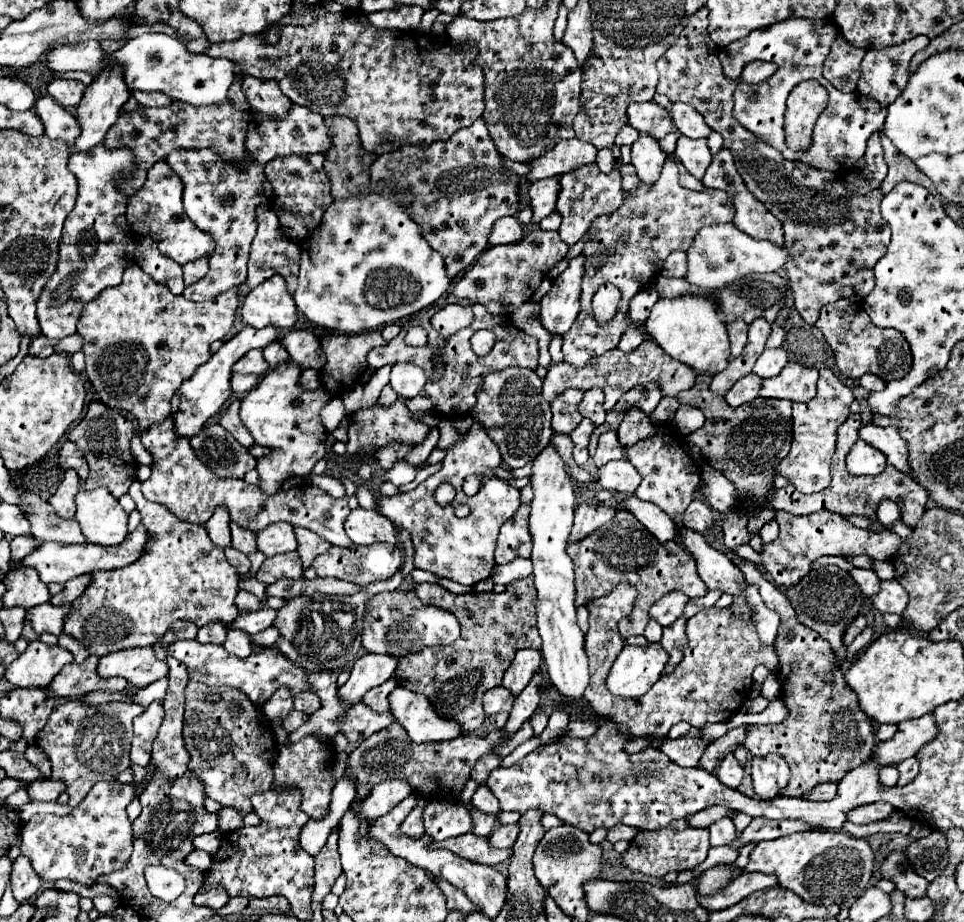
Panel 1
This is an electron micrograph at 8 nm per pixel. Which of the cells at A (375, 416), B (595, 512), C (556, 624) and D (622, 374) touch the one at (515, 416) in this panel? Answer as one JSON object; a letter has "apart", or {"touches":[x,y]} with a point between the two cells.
{"A":"apart","B":"apart","C":{"touches":[540,452]},"D":{"touches":[542,394]}}

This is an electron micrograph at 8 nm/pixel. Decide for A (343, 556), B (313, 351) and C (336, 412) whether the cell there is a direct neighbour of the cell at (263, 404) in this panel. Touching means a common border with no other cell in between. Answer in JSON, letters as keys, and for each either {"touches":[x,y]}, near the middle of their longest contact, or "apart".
{"A":"apart","B":{"touches":[295,363]},"C":{"touches":[320,416]}}

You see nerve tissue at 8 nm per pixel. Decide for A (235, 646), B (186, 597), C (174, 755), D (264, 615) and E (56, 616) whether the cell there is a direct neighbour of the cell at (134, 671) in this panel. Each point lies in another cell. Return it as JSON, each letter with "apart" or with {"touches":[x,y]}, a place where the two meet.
{"A":"apart","B":{"touches":[124,649]},"C":{"touches":[167,666]},"D":"apart","E":"apart"}

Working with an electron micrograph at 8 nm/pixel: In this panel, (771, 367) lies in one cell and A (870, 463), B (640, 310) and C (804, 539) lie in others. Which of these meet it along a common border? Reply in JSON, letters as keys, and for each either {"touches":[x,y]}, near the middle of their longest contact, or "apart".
{"A":"apart","B":"apart","C":"apart"}

